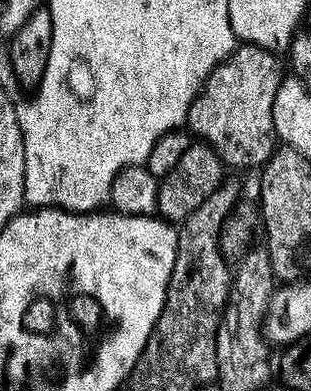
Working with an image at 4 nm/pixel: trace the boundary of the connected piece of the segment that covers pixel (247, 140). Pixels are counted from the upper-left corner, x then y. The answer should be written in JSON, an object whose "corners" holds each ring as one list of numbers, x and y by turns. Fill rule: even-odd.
{"corners":[[250,43,235,46,229,57,210,72,194,96,185,126,191,136,207,143,227,168,261,169,274,156,279,138,272,125,272,101,276,101,276,89,280,89,284,78,278,59,275,52]]}

